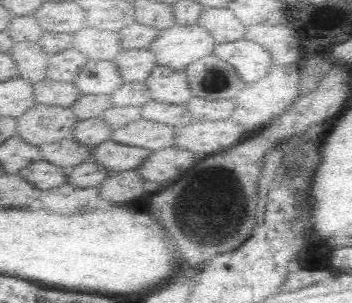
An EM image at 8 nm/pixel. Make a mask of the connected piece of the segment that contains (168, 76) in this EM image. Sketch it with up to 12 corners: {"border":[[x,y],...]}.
{"border":[[157,66],[145,80],[151,98],[186,104],[191,98],[183,70]]}

